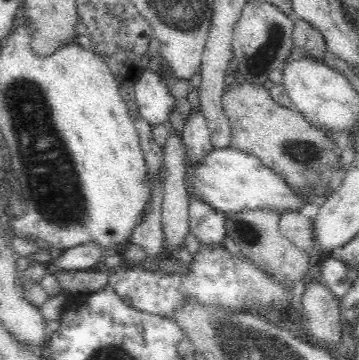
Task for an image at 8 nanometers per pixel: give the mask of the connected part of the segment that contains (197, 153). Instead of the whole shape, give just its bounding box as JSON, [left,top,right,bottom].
[182,107,213,162]

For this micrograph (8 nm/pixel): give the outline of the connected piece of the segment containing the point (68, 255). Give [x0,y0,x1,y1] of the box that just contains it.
[48,242,104,271]

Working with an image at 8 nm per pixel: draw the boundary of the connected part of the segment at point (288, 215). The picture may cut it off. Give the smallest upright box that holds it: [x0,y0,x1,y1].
[279,211,313,252]

